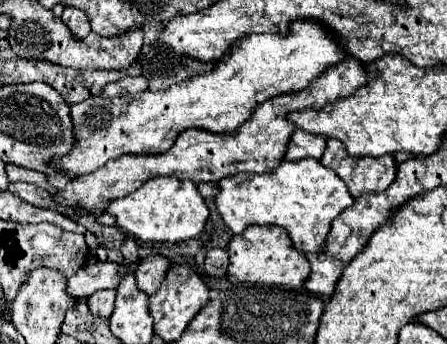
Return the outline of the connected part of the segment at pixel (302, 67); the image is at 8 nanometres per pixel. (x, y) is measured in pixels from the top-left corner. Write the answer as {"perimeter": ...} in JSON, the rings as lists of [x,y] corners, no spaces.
{"perimeter":[[[293,21],[287,35],[257,33],[243,37],[213,71],[197,79],[187,79],[167,91],[143,91],[141,95],[123,95],[115,99],[93,97],[71,105],[77,147],[63,159],[57,159],[55,165],[73,179],[121,155],[165,153],[175,143],[177,135],[191,127],[213,133],[235,131],[265,99],[309,87],[315,77],[343,57],[345,51],[339,47],[333,33],[313,21]]]}

